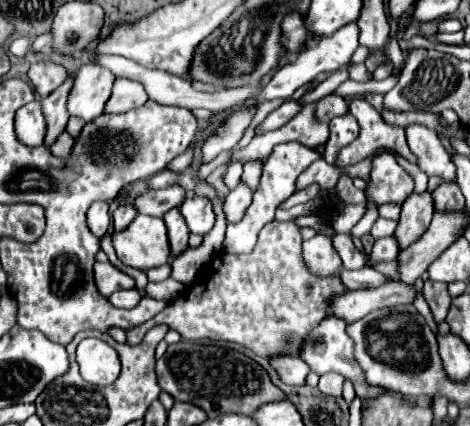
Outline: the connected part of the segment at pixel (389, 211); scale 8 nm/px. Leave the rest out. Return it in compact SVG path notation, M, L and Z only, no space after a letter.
M387 203L378 207L379 216L398 221L401 212L401 206L395 203Z

